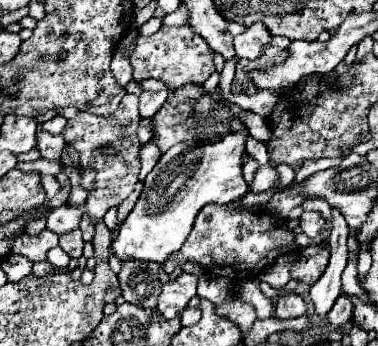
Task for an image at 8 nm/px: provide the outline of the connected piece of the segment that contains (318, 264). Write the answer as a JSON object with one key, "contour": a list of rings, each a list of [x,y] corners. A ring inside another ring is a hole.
{"contour":[[[321,251],[315,257],[301,257],[293,267],[291,267],[291,279],[313,285],[325,271],[329,261],[329,251]]]}

